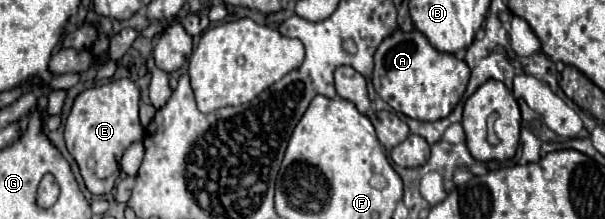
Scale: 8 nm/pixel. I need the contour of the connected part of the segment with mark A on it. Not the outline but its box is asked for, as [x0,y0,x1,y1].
[373,30,469,122]

